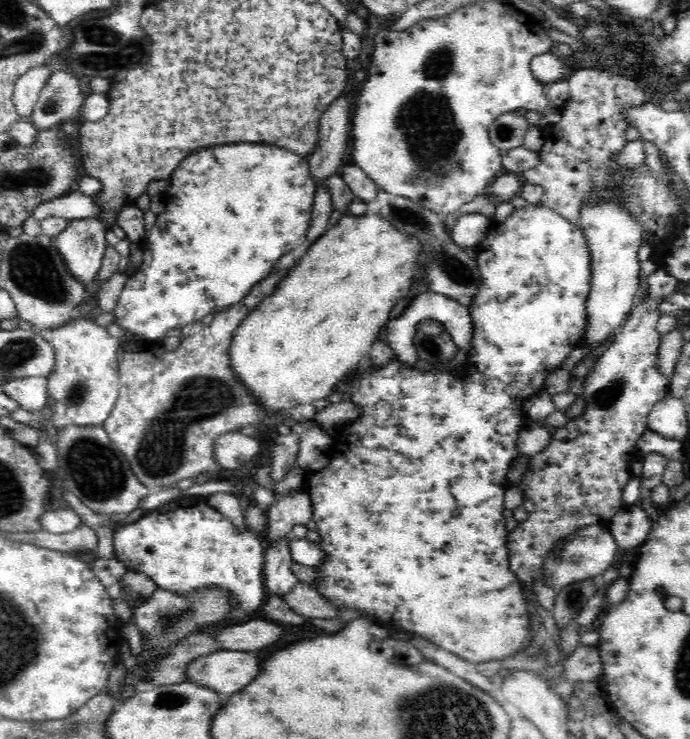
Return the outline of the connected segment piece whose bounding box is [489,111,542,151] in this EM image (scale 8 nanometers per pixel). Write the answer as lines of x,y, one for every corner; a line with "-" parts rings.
515,112
505,113
489,126
489,139
490,142
501,150
512,150
522,146
526,132
532,126
542,126
530,123
526,116
515,114

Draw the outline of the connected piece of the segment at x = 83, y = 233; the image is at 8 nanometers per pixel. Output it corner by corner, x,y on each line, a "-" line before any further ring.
95,217
70,220
68,228
53,238
68,271
86,283
97,278
101,262
109,244
106,242
108,228

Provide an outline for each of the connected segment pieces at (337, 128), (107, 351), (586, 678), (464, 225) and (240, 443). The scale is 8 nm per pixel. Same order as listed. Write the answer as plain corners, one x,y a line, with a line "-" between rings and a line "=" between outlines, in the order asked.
343,94
321,116
316,150
306,157
315,182
327,184
327,178
336,175
342,167
342,157
351,134
349,118
348,102
=
81,315
76,319
70,318
58,328
44,328
38,332
56,353
54,370
46,376
48,396
56,400
50,411
56,430
70,425
102,425
110,416
121,387
117,361
120,340
109,335
106,327
96,325
96,321
=
579,644
568,658
563,659
563,665
563,678
574,685
598,680
603,664
597,646
=
462,214
455,221
450,235
457,246
472,252
472,248
482,242
482,238
492,234
492,225
492,219
484,214
=
238,431
226,432
216,438
215,460
222,469
236,469
259,454
262,441

